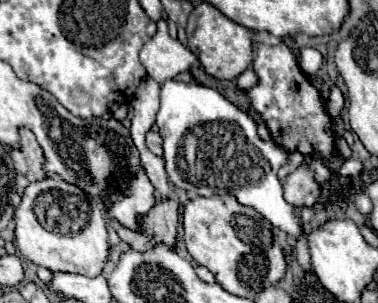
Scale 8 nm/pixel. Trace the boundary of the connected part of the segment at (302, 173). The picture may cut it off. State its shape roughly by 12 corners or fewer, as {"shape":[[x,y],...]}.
{"shape":[[304,165],[284,181],[284,199],[296,209],[316,203],[320,185]]}

